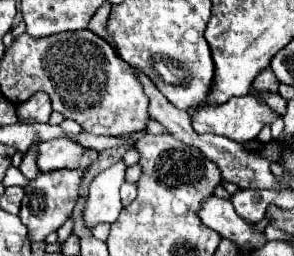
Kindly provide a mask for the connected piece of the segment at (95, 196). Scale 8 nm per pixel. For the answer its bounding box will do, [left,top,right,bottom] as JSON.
[83,158,127,228]

